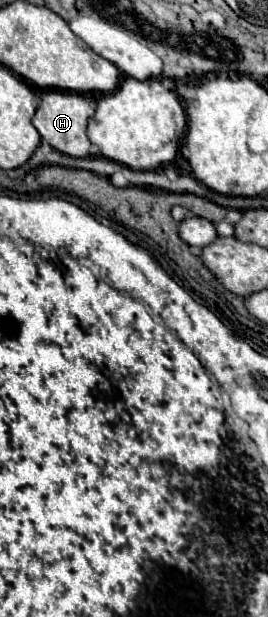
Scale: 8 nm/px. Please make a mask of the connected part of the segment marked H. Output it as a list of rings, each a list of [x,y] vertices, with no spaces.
[[[50,90],[43,94],[32,124],[54,150],[74,156],[74,158],[86,158],[90,150],[90,140],[86,136],[86,124],[90,116],[94,116],[96,107],[96,100],[91,93]]]

